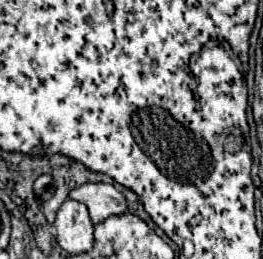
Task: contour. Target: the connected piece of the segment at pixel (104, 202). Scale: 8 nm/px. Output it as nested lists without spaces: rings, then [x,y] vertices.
[[[82,184],[72,188],[68,196],[86,204],[94,224],[106,220],[108,216],[126,212],[126,200],[112,184]]]

